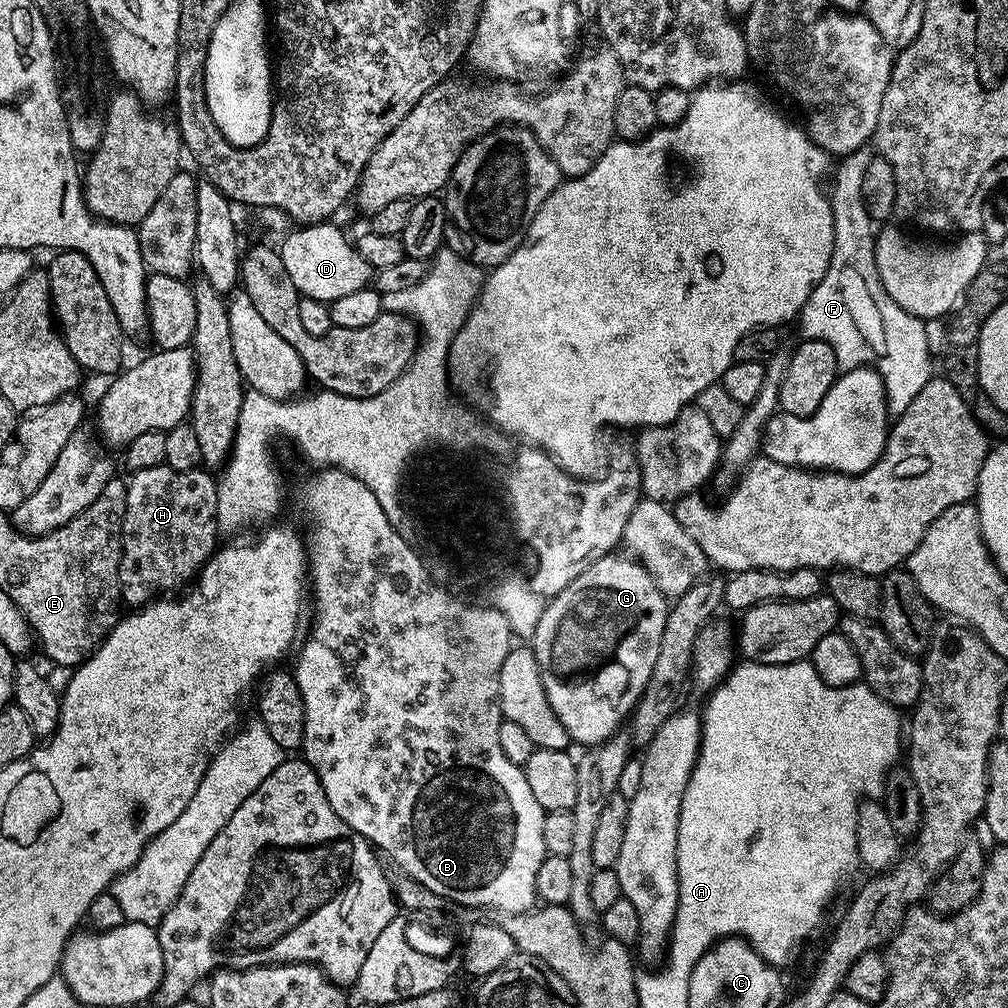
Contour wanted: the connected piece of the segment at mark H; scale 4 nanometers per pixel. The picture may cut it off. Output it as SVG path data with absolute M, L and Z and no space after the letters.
M162 463L131 473L118 570L120 598L125 605L150 604L165 594L175 593L175 588L191 585L214 555L218 547L216 480L204 471L208 470L179 472Z

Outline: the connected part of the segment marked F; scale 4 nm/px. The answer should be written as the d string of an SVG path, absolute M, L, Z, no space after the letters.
M865 146L854 150L849 156L839 157L838 163L835 165L834 176L836 172L836 181L833 182L832 188L830 184L830 199L832 202L832 217L834 218L834 246L832 247L832 261L826 270L826 274L822 278L822 282L818 282L818 286L810 294L810 298L805 302L803 310L798 317L798 325L804 333L805 340L821 340L822 342L830 342L830 350L834 350L834 358L838 358L838 366L841 370L850 368L863 368L871 366L882 378L884 389L886 390L886 398L888 399L888 410L893 417L898 417L904 413L906 406L910 406L910 402L914 402L914 394L918 394L918 390L922 390L922 386L926 386L926 382L933 379L932 360L934 353L926 346L926 330L924 329L924 321L919 316L911 316L906 310L902 310L902 306L898 306L898 302L894 302L894 298L890 298L890 294L886 294L886 290L880 281L880 275L876 269L876 237L874 231L874 221L870 218L870 214L866 210L866 206L862 202L862 178L866 175L866 166L870 166L874 155L871 147Z

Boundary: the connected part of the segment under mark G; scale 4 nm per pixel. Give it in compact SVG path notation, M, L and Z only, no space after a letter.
M609 554L598 558L598 562L594 562L586 570L582 570L582 574L578 574L578 578L574 578L574 582L570 582L570 586L566 586L566 590L562 590L545 603L542 618L538 618L538 626L530 637L530 647L538 658L538 670L542 674L542 686L546 690L546 698L550 698L550 706L554 710L554 714L558 714L558 722L562 722L562 726L566 726L566 734L573 745L601 744L625 727L626 721L636 708L642 690L646 690L646 682L650 682L650 670L654 670L654 662L658 659L658 646L662 642L662 630L666 630L669 607L669 601L654 582L652 575L640 565L639 560L629 558L624 554Z

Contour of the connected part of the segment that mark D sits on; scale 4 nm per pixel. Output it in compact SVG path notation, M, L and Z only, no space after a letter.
M331 221L303 225L289 231L278 251L285 263L297 293L305 299L331 304L355 291L367 287L374 278L374 269L360 254L355 245Z

